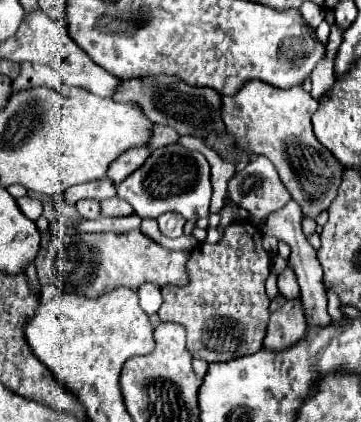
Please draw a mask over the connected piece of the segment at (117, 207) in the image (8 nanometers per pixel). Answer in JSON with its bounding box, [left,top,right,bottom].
[101,198,135,216]

